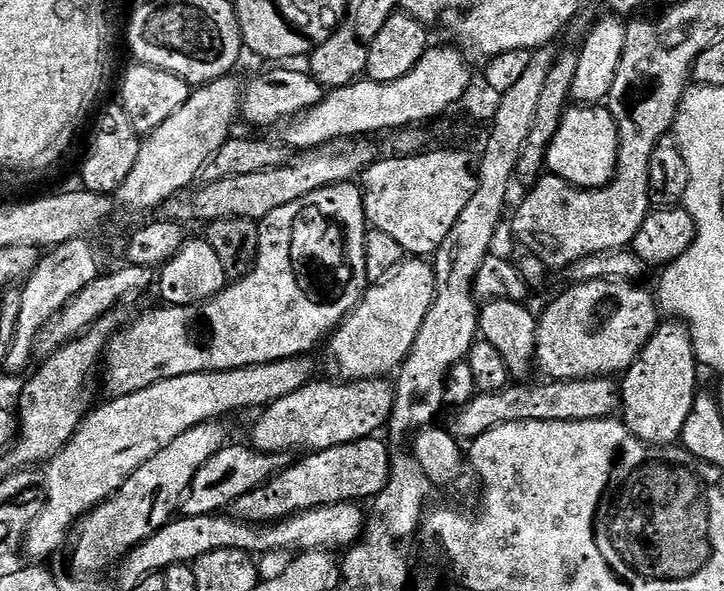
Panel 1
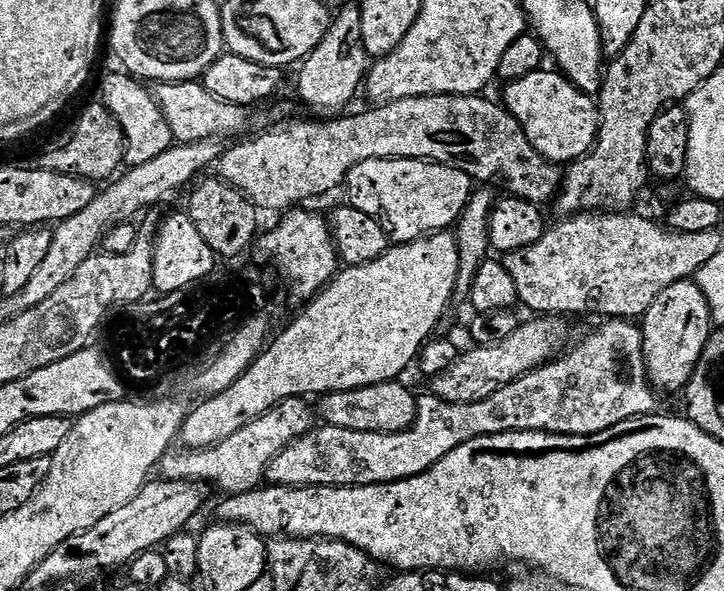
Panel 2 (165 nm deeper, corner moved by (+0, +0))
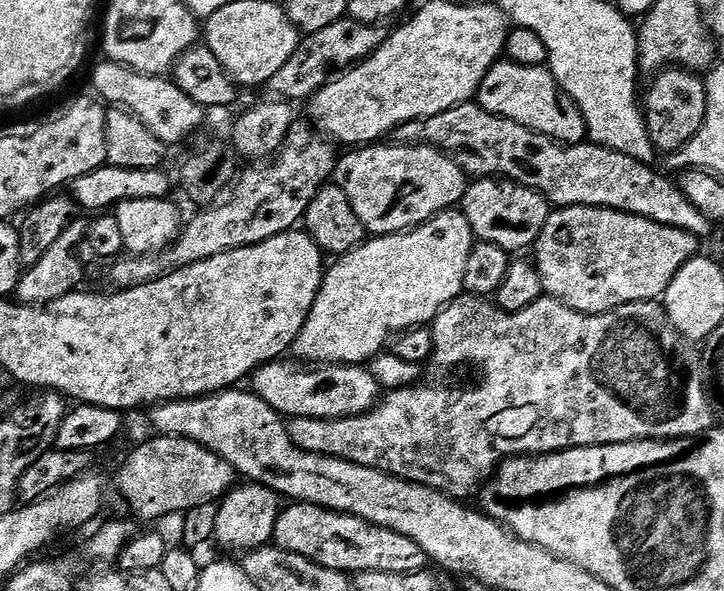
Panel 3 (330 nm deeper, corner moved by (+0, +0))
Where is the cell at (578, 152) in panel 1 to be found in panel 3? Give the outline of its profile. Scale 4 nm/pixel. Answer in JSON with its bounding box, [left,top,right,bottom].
[478,58,588,144]

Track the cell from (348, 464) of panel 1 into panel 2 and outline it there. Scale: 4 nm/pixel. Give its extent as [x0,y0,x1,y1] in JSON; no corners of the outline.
[267,318,658,488]

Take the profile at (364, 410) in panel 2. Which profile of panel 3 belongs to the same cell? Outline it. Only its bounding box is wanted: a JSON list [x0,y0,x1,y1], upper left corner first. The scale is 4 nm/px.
[250,360,382,420]

